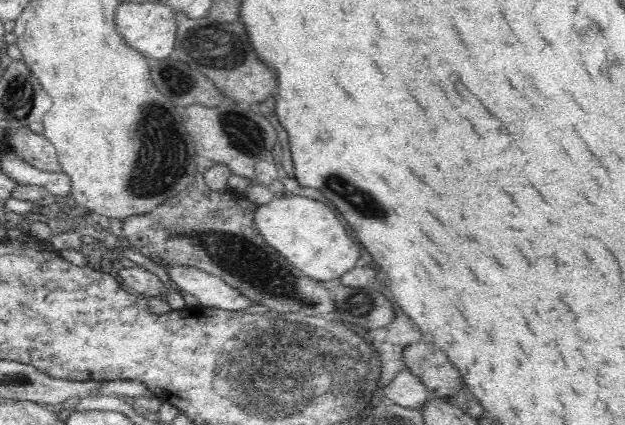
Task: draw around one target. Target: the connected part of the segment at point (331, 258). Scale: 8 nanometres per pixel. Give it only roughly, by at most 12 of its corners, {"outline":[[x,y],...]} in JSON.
{"outline":[[294,194],[257,208],[269,245],[333,283],[361,257],[325,203]]}

